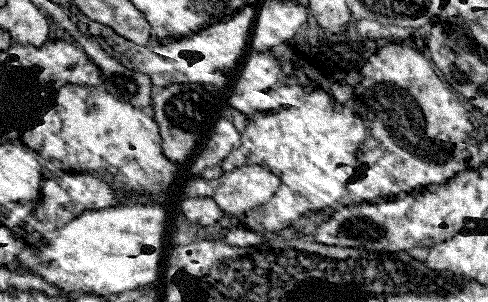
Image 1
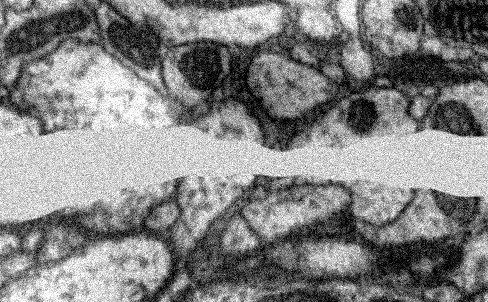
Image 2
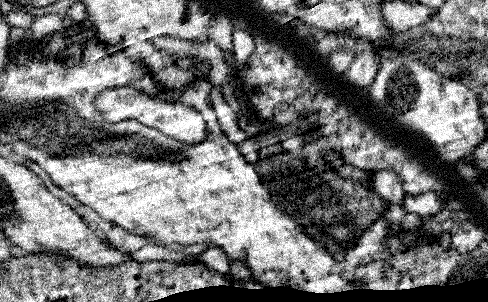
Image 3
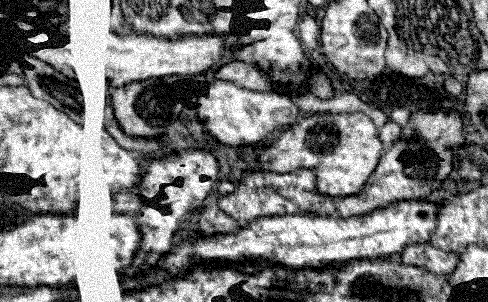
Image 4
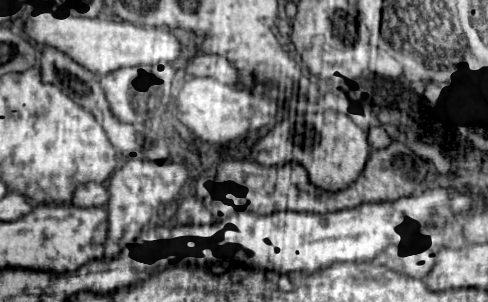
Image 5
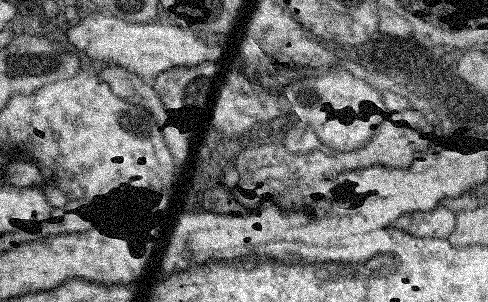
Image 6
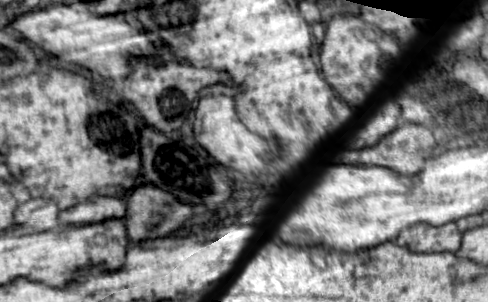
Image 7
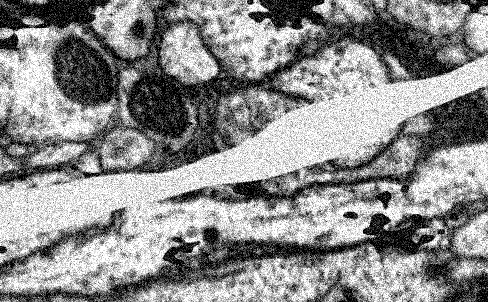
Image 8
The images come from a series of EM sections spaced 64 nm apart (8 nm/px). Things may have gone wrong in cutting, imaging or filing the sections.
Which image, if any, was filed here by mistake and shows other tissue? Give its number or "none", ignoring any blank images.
3

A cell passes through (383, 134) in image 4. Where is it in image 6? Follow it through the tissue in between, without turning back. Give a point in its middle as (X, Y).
(394, 102)

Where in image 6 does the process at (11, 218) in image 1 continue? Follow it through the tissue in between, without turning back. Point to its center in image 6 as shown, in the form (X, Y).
(58, 199)

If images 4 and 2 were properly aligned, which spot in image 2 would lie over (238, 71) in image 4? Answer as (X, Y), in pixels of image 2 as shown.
(283, 43)

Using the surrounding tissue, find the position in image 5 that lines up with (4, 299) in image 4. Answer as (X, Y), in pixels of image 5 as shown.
(10, 286)

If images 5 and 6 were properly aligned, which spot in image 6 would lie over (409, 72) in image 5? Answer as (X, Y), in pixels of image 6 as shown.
(419, 34)

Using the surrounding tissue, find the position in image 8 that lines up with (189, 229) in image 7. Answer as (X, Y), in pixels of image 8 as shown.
(164, 162)

